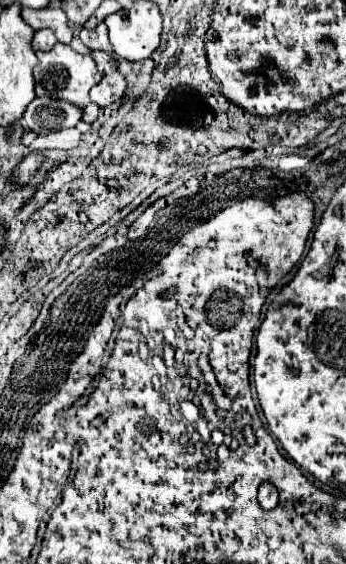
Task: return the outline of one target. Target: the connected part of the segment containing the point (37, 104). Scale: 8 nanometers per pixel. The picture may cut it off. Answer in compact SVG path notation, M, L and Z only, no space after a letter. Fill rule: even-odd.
M37 97L29 103L23 123L37 135L49 135L65 127L75 127L81 121L81 109L51 97Z

